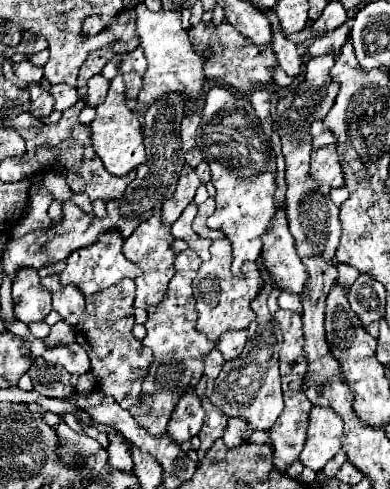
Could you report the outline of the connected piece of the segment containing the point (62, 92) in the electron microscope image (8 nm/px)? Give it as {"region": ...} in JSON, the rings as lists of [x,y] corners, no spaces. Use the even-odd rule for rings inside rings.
{"region":[[[55,84],[55,86],[51,86],[51,90],[49,90],[51,94],[53,94],[53,98],[55,98],[55,110],[59,110],[59,112],[63,112],[63,110],[67,110],[67,108],[71,108],[77,100],[79,100],[79,96],[77,96],[77,88],[69,88],[69,86],[63,86],[63,84]]]}

